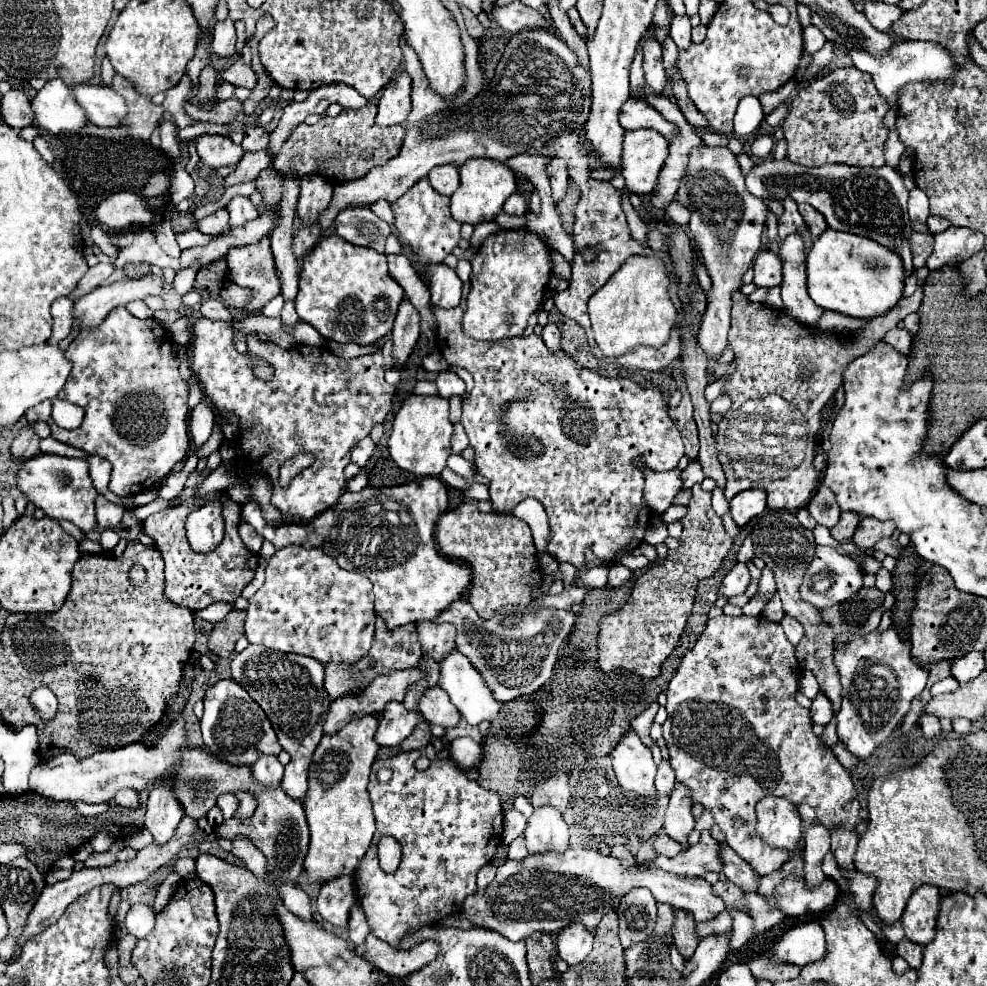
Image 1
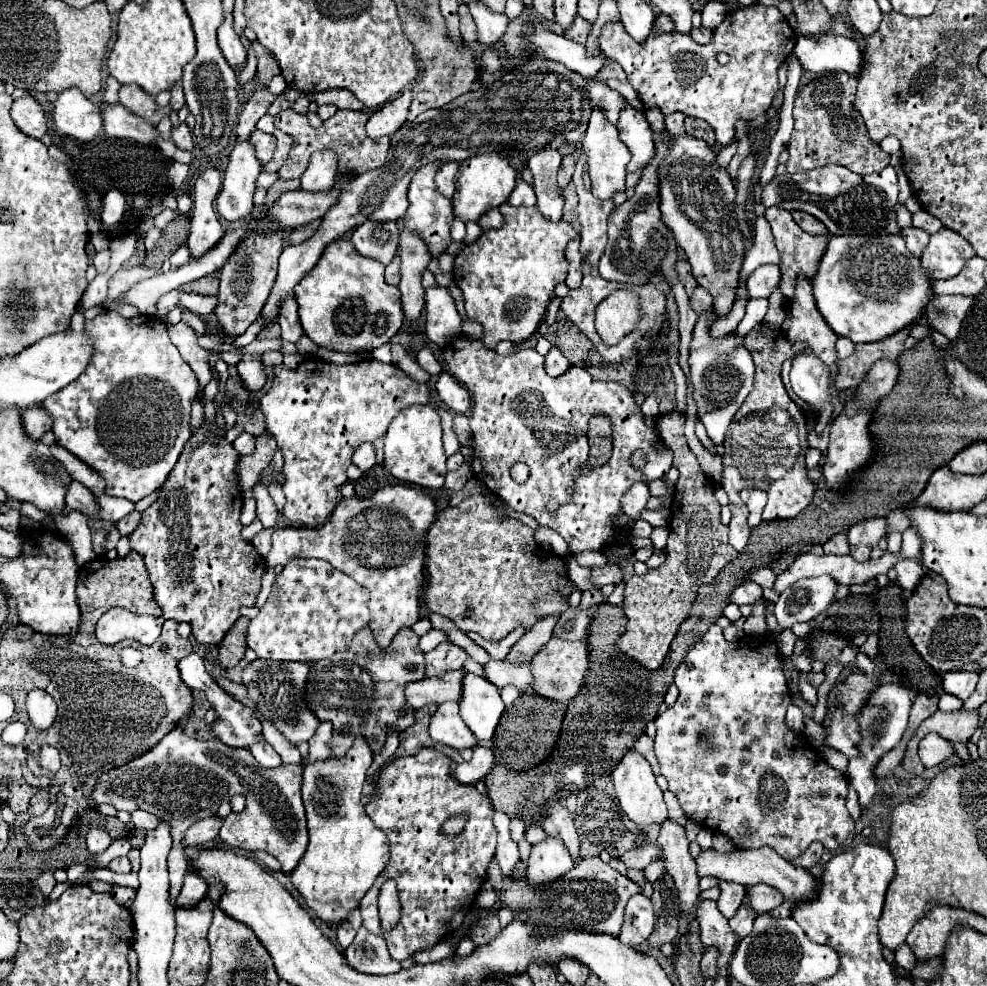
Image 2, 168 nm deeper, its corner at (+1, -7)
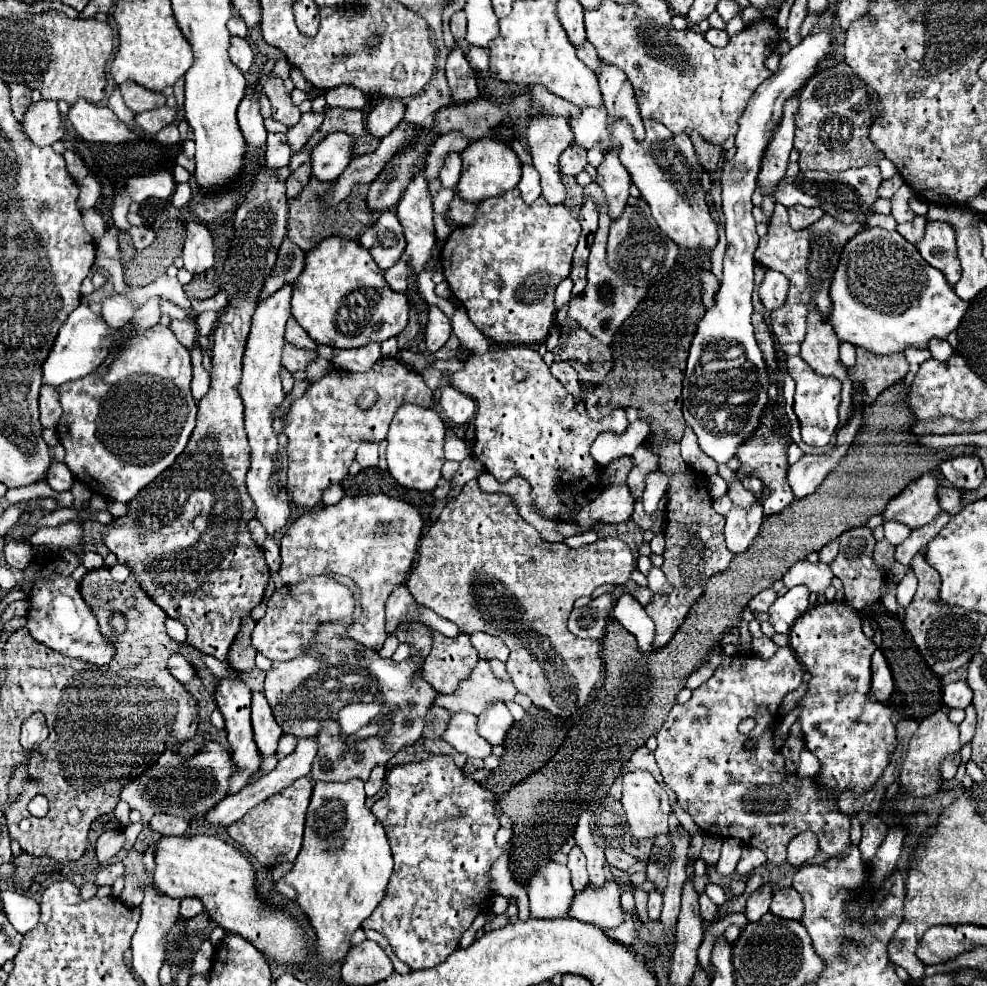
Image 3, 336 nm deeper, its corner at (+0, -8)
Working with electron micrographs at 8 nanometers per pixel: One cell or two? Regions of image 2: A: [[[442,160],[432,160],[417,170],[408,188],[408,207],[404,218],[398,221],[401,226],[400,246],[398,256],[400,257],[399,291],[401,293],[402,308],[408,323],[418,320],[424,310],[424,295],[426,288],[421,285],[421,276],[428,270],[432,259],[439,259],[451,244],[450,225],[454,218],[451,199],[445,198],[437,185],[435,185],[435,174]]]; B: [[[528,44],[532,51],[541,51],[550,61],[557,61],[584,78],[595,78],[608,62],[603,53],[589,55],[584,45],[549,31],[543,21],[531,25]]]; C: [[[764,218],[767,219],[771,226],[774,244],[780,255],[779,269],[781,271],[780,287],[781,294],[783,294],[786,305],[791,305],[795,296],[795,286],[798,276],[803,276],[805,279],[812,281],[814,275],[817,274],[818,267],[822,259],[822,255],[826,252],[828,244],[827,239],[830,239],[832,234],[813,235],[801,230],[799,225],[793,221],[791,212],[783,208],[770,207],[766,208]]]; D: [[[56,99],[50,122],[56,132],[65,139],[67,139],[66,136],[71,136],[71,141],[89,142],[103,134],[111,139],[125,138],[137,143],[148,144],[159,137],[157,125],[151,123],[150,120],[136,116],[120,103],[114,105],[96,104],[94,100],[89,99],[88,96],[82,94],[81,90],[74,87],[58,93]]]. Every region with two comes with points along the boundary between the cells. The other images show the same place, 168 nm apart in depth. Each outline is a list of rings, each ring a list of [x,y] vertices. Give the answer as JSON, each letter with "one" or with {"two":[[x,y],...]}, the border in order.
{"A":{"two":[[401,228],[405,227],[413,231],[425,243],[432,258]]},"B":"one","C":"one","D":{"two":[[100,104],[102,119],[103,133]]}}

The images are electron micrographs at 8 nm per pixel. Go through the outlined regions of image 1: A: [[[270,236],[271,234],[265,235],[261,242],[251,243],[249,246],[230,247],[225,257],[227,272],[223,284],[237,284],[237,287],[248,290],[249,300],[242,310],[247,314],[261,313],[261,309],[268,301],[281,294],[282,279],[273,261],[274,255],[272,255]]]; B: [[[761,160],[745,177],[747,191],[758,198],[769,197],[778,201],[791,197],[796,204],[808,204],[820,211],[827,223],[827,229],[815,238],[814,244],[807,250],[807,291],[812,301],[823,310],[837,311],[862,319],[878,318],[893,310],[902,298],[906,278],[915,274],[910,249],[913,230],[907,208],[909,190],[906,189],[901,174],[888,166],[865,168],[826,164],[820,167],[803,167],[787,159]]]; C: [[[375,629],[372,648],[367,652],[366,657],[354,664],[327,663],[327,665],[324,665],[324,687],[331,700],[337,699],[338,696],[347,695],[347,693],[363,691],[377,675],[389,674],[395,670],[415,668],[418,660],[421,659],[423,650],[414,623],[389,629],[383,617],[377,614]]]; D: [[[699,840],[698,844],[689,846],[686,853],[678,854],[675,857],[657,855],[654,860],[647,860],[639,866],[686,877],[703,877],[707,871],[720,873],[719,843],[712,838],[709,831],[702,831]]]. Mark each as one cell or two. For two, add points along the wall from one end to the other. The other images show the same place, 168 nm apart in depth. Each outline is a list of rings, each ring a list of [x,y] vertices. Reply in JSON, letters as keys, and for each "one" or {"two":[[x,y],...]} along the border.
{"A":"one","B":{"two":[[827,228],[852,232],[871,238],[891,249],[901,259],[903,273],[906,277]]},"C":"one","D":"one"}

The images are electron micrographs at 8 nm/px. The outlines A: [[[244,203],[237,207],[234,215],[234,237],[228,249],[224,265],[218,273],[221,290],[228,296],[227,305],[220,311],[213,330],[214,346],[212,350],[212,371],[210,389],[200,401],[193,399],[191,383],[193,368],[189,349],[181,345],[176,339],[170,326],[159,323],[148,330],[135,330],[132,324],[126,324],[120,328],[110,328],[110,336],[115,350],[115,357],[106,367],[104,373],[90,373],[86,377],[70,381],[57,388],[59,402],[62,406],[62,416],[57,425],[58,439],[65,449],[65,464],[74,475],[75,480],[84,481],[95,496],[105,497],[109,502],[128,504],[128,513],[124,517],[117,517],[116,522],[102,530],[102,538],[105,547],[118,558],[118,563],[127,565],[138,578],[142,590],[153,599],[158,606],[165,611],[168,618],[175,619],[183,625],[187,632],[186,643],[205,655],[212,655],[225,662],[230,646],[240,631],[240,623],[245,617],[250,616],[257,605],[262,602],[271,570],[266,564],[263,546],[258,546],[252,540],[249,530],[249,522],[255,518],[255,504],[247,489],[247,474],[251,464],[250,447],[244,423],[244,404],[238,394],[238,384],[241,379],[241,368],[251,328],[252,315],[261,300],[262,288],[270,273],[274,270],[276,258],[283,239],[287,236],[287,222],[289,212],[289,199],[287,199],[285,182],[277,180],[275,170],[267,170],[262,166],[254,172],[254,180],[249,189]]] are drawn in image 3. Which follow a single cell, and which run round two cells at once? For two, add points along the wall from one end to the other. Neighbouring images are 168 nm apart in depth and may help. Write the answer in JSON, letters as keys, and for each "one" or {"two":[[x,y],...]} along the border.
{"A":{"two":[[197,402],[196,422],[184,449],[170,466],[164,469],[128,504]]}}

